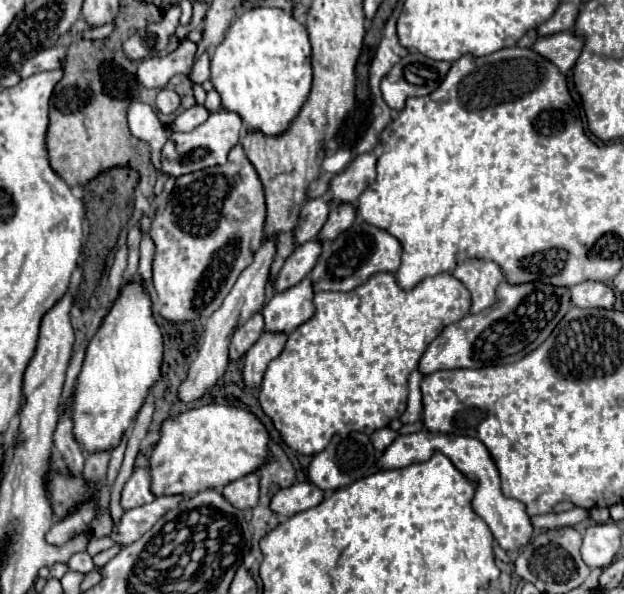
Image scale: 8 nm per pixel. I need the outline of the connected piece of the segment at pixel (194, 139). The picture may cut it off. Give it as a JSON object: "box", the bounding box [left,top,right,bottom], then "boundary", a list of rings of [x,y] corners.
{"box":[160,109,242,177],"boundary":[[[222,109],[216,113],[210,113],[210,117],[190,133],[172,133],[162,149],[162,159],[160,159],[162,173],[168,177],[180,177],[212,165],[222,165],[230,149],[238,143],[240,129],[242,129],[242,119],[236,113]]]}

